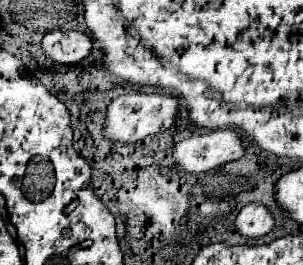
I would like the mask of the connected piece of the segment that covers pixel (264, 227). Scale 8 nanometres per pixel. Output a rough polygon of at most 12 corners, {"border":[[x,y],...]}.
{"border":[[251,203],[239,211],[235,227],[243,237],[263,237],[273,215]]}

